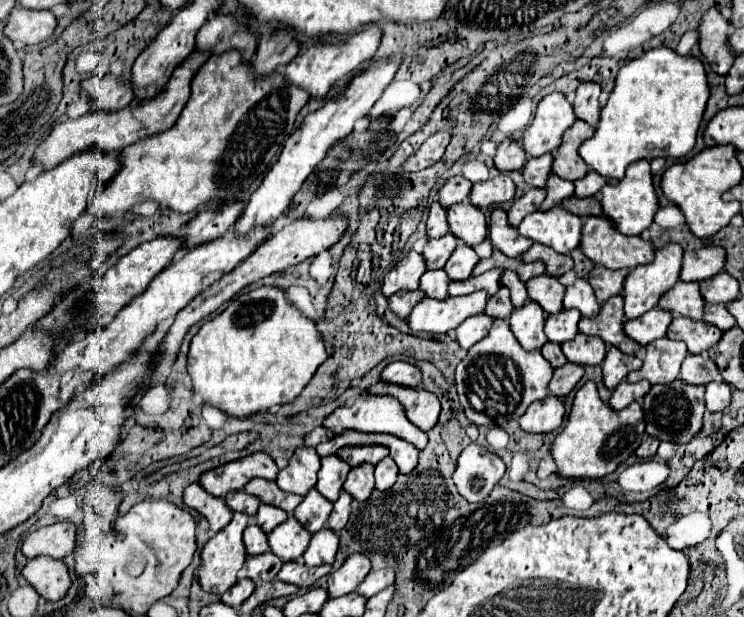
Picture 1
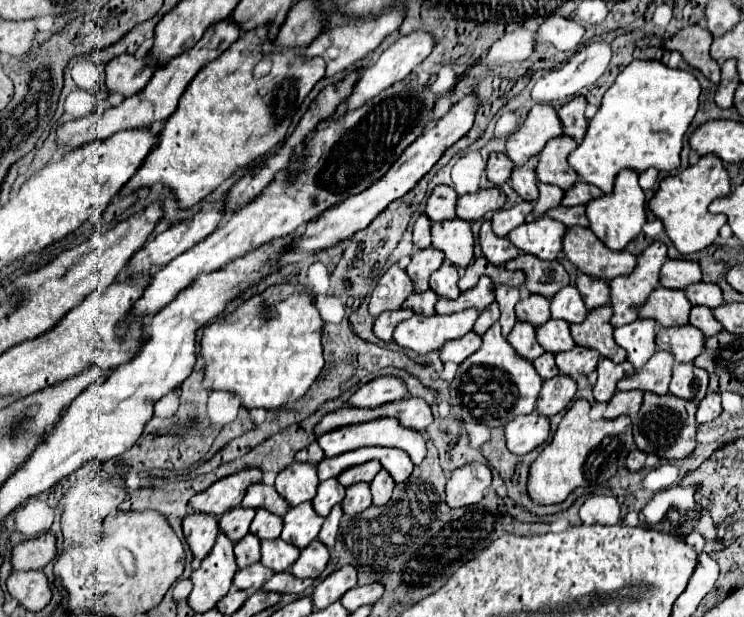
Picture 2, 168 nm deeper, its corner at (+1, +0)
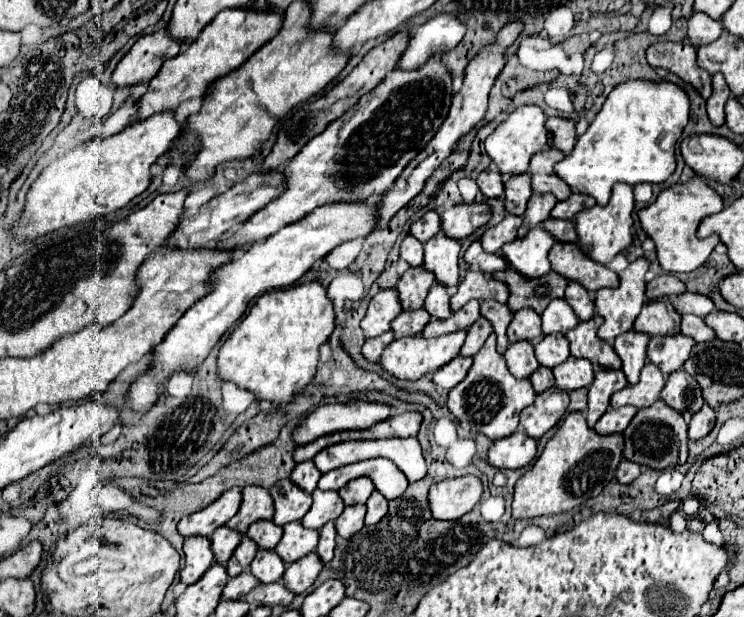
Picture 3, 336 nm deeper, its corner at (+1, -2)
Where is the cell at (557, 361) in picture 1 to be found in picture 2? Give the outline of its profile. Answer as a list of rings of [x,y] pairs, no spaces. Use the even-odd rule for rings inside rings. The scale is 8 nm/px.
[[[544,352],[540,358],[536,358],[536,362],[534,362],[534,368],[536,368],[536,372],[542,376],[542,380],[554,378],[554,376],[560,372],[560,370],[556,370],[554,354],[548,354],[548,352]]]

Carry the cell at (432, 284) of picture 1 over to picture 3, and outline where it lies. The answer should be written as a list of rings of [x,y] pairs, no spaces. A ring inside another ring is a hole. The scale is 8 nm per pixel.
[[[424,308],[414,310],[414,312],[402,312],[398,318],[392,322],[392,332],[394,338],[404,338],[404,336],[416,336],[424,330],[424,326],[430,322],[430,316]]]

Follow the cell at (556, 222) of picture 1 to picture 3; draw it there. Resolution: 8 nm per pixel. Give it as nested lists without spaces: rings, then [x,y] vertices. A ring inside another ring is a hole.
[[[532,228],[522,240],[514,240],[502,246],[502,256],[520,276],[534,280],[550,272],[548,250],[552,248],[554,238],[544,232],[544,228]]]

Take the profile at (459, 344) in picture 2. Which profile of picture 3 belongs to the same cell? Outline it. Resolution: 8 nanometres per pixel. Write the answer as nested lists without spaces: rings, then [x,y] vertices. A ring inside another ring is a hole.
[[[456,356],[452,362],[448,362],[444,368],[436,370],[432,374],[432,382],[442,388],[442,390],[452,390],[456,384],[460,384],[460,380],[464,380],[464,376],[468,374],[468,368],[472,366],[472,358],[462,358]]]

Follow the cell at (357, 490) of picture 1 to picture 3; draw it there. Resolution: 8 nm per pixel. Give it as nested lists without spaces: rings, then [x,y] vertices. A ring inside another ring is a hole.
[[[364,504],[346,506],[344,512],[336,520],[336,532],[338,532],[338,536],[344,538],[344,540],[348,540],[356,532],[360,532],[364,528],[364,514],[366,514],[366,506]]]

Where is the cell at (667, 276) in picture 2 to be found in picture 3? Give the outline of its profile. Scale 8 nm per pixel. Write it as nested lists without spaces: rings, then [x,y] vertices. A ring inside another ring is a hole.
[[[672,274],[656,276],[646,286],[646,298],[648,300],[656,300],[656,298],[662,298],[662,296],[676,296],[676,294],[684,294],[684,292],[686,292],[686,286]]]

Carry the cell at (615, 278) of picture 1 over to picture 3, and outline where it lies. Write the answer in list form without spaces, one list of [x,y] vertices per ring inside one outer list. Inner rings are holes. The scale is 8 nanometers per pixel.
[[[570,282],[566,292],[564,292],[564,300],[570,304],[570,308],[576,312],[578,320],[580,322],[586,322],[594,316],[594,304],[592,304],[592,298],[590,294],[580,288],[578,282]]]

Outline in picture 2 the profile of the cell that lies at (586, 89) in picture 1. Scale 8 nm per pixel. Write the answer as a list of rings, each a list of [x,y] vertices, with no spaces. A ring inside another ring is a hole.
[[[576,96],[558,110],[558,116],[560,116],[562,124],[564,124],[564,134],[572,136],[578,142],[582,142],[582,138],[584,138],[584,134],[588,130],[588,120],[584,116],[586,104],[588,102],[586,102],[584,96]]]

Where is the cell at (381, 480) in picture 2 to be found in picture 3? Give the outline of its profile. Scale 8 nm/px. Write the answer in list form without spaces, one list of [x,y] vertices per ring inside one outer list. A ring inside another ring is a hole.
[[[374,490],[366,502],[366,526],[370,528],[378,524],[386,512],[388,512],[388,500],[384,500],[384,496]]]

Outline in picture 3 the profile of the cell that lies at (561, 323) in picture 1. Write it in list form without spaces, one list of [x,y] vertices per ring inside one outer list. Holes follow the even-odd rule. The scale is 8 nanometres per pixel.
[[[562,334],[544,336],[542,342],[536,344],[536,358],[538,358],[540,366],[554,368],[554,366],[562,364],[568,356],[570,356],[568,340],[566,340],[566,336],[562,336]]]

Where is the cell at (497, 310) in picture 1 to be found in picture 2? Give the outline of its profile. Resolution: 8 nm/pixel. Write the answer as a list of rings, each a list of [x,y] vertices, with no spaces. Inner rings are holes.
[[[492,302],[492,306],[488,306],[486,310],[480,312],[480,316],[478,316],[476,324],[474,324],[474,332],[482,336],[494,322],[498,322],[498,318],[500,318],[500,308]]]

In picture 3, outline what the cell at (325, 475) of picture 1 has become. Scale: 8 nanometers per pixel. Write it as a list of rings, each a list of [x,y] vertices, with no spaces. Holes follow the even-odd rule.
[[[316,490],[312,492],[312,508],[306,512],[306,516],[300,520],[304,528],[320,530],[328,520],[336,520],[344,510],[344,504],[340,502],[338,492],[324,492]]]

